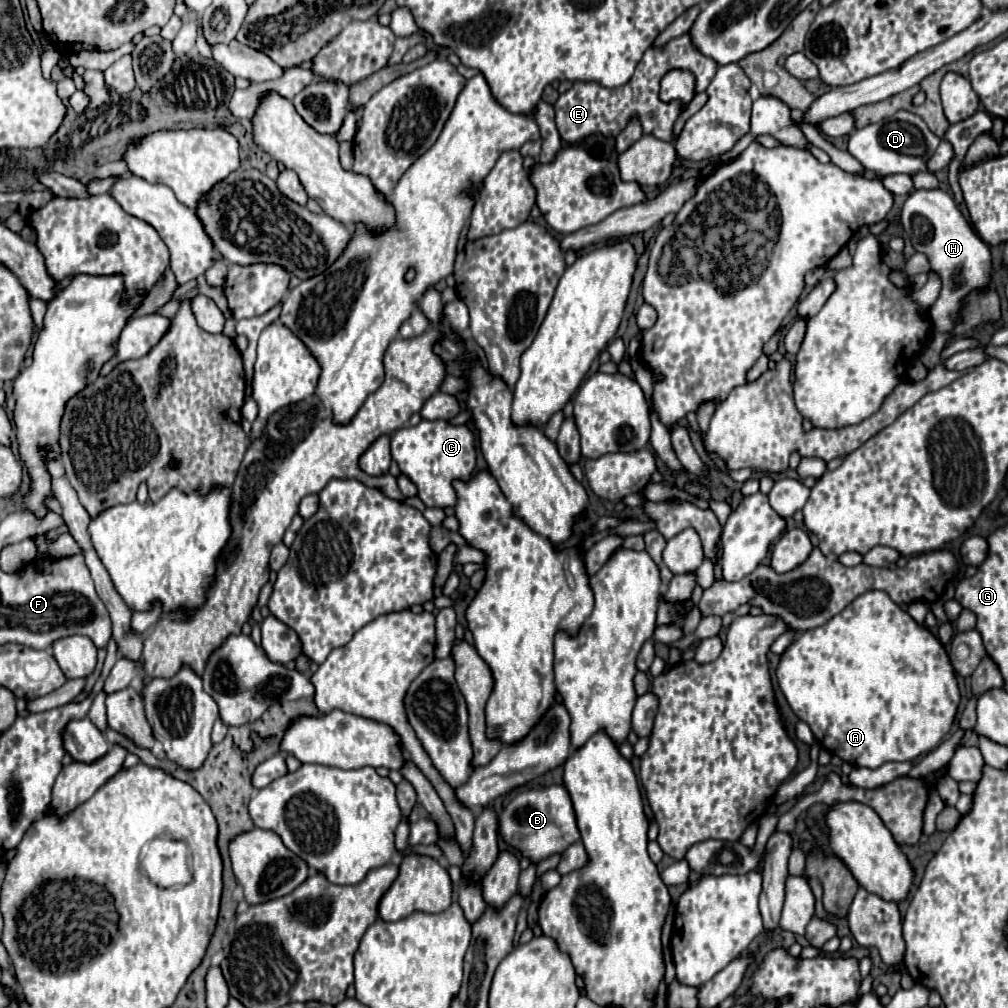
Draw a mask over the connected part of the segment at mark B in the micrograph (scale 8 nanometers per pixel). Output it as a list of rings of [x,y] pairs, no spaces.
[[[549,786],[543,790],[519,792],[499,814],[499,832],[509,848],[519,850],[531,862],[541,862],[543,858],[567,850],[567,846],[581,840],[571,796],[563,786]]]

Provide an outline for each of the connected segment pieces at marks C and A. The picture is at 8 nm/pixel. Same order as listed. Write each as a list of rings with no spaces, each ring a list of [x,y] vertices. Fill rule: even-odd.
[[[421,420],[417,426],[399,428],[391,436],[391,454],[401,474],[409,476],[417,486],[417,496],[425,506],[455,506],[457,496],[451,480],[467,480],[475,470],[475,438],[467,426],[451,426],[445,420]]]
[[[871,590],[867,594],[861,594],[859,598],[855,598],[855,602],[851,602],[843,612],[839,612],[827,624],[823,624],[815,630],[807,630],[801,636],[797,636],[795,642],[781,656],[781,662],[777,668],[777,680],[779,680],[779,686],[781,686],[789,706],[793,708],[793,712],[797,714],[799,720],[809,724],[817,742],[831,754],[843,758],[845,762],[849,762],[853,766],[865,766],[865,768],[879,768],[885,762],[915,760],[921,754],[927,754],[929,750],[939,746],[939,742],[943,742],[943,738],[949,734],[955,714],[957,714],[957,706],[959,706],[959,686],[957,686],[953,666],[949,662],[949,656],[947,656],[943,644],[925,626],[919,626],[907,612],[903,612],[895,602],[891,602],[889,594],[883,590]]]

